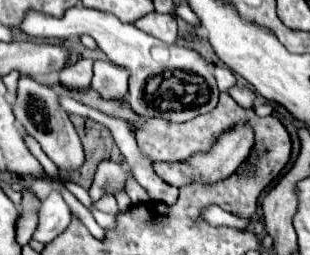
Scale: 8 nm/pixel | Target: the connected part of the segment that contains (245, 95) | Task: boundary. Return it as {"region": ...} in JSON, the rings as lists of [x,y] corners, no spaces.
{"region":[[[232,86],[228,90],[228,94],[242,106],[242,108],[252,108],[254,106],[254,100],[256,100],[256,94],[254,90],[250,88],[240,88],[240,86]]]}

